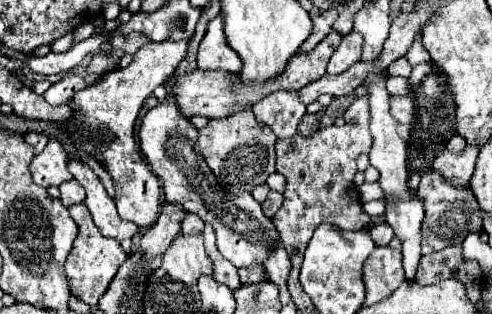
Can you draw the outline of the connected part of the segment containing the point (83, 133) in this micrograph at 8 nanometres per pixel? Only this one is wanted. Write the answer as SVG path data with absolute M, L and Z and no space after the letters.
M190 40L148 42L134 54L130 66L108 72L94 86L76 92L76 96L70 100L72 118L64 124L64 130L72 146L76 150L88 152L88 156L92 156L112 176L116 190L114 200L120 218L134 222L140 228L148 228L158 220L158 214L162 210L162 192L160 180L154 176L154 172L138 152L134 140L134 122L152 90L166 84L176 66L184 60L188 42Z

